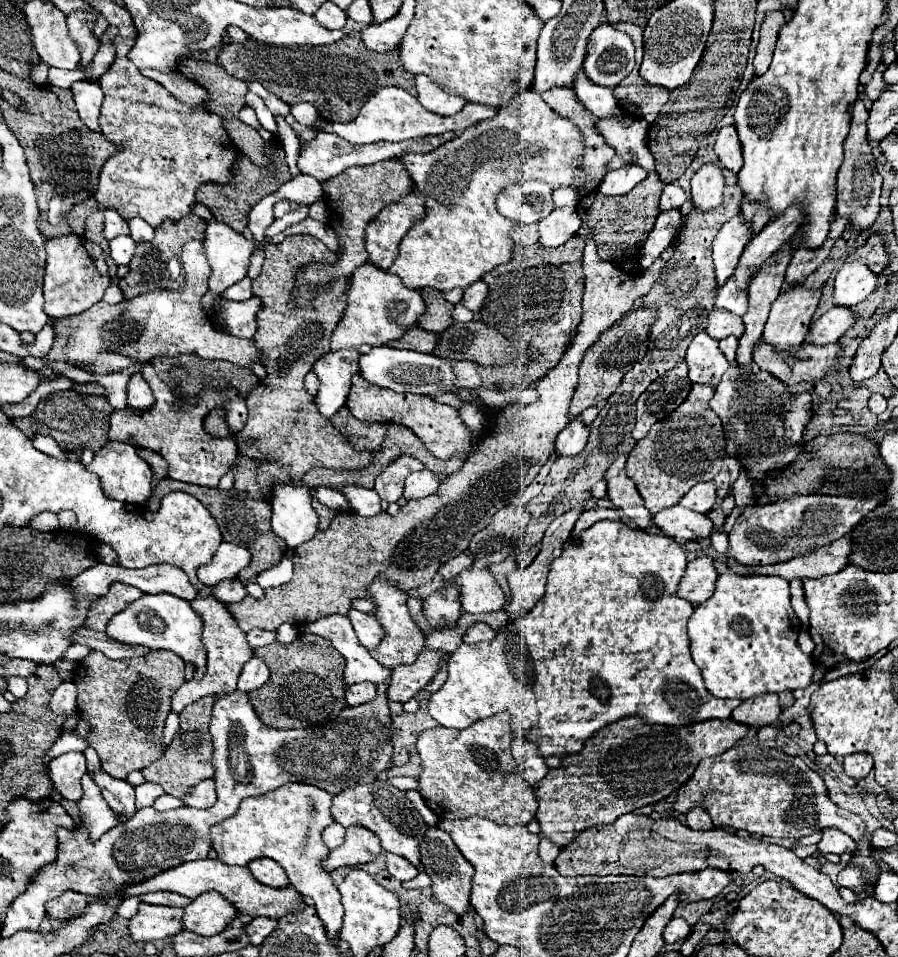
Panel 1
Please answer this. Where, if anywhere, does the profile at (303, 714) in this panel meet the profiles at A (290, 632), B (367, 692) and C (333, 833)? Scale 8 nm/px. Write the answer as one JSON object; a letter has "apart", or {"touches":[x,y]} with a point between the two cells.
{"A":{"touches":[288,642]},"B":{"touches":[344,695]},"C":"apart"}

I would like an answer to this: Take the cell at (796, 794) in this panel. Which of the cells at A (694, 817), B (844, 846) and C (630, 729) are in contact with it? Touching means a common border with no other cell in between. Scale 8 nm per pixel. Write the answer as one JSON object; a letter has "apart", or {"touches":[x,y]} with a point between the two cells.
{"A":{"touches":[705,810]},"B":{"touches":[841,832]},"C":{"touches":[711,756]}}

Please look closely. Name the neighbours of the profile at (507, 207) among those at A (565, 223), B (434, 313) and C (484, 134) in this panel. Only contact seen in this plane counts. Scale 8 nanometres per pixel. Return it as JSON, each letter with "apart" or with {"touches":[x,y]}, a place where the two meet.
{"A":{"touches":[545,216]},"B":"apart","C":{"touches":[518,182]}}

